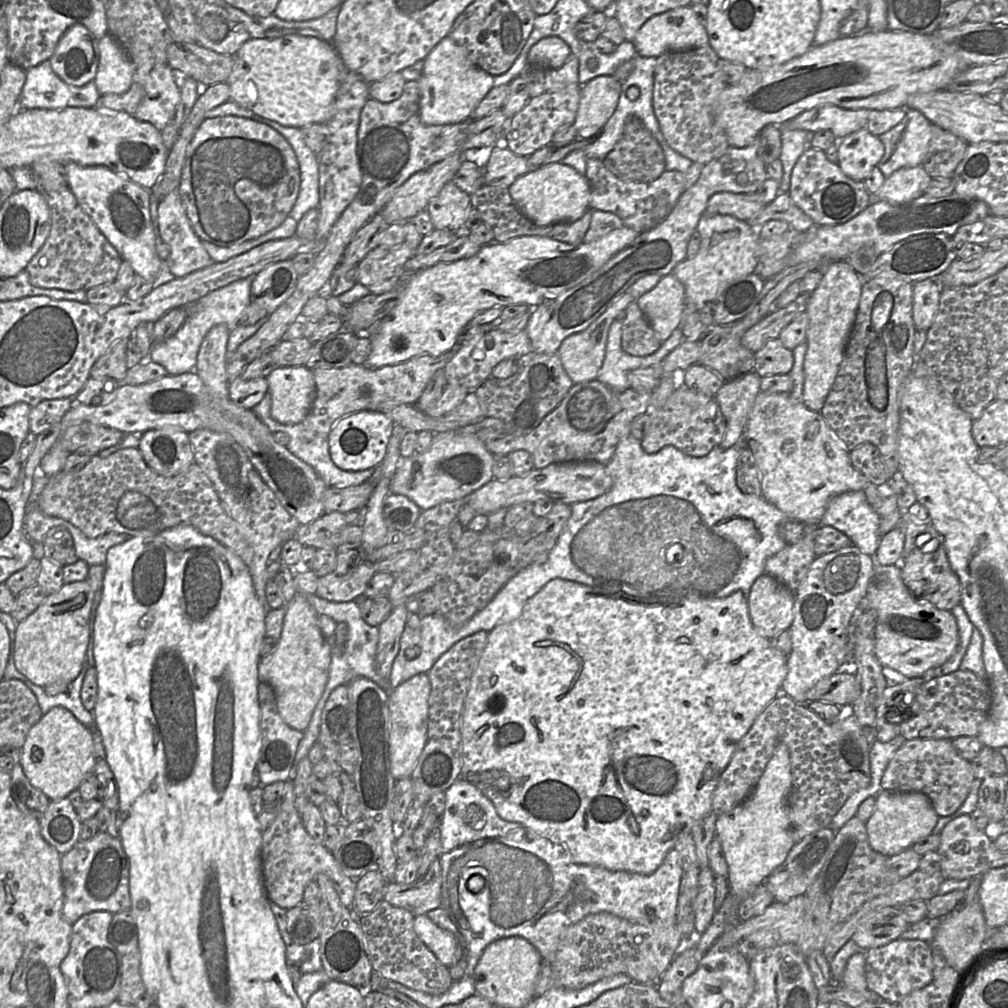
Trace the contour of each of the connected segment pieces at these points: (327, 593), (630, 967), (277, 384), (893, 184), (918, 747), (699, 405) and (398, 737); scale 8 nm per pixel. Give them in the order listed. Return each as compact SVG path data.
M364 560L347 574L338 575L334 571L320 577L316 594L332 602L354 601L365 592L375 573L373 563Z
M611 913L592 914L565 929L552 964L544 964L535 985L536 997L553 987L579 990L603 978L626 974L639 984L656 984L677 954L681 934L677 925L646 926Z
M303 366L277 367L268 376L271 415L282 424L298 424L310 413L316 386L313 370Z
M922 165L900 168L886 177L879 191L872 195L872 202L885 201L892 205L910 202L922 196L931 181Z
M912 739L906 740L890 760L881 787L887 791L924 793L941 817L952 815L961 807L975 779L969 760L957 753L952 740Z
M683 385L675 389L660 408L649 414L651 426L641 441L642 449L648 454L672 445L689 456L703 457L721 445L726 431L726 420L715 396L690 390Z
M427 673L417 674L389 692L389 756L394 779L410 778L427 741L428 698L431 684Z

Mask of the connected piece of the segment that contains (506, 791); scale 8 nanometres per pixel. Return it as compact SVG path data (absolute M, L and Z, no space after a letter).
M553 579L527 601L518 618L509 623L496 626L488 634L486 647L470 680L470 686L461 715L462 768L460 778L474 785L489 798L502 819L517 822L553 843L566 846L576 863L599 866L609 871L625 871L649 875L659 868L667 853L673 850L679 833L689 831L695 821L712 812L714 790L722 773L728 766L737 744L748 732L765 707L780 694L786 675L787 656L773 648L770 644L770 639L761 636L757 632L749 616L747 594L743 591L736 591L728 597L718 599L700 597L636 598L569 580Z

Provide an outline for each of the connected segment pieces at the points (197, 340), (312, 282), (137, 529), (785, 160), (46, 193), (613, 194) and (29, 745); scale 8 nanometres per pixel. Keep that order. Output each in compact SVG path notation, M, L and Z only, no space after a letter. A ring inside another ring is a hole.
M250 276L232 282L185 306L186 319L182 326L170 338L153 342L148 359L162 365L170 375L194 371L200 345L208 331L218 324L225 324L230 331L238 326L241 315L252 302L250 295L252 279L253 276Z
M406 81L402 95L392 102L382 103L372 98L366 102L360 114L357 132L361 187L331 228L324 244L319 247L313 266L298 278L293 293L269 315L267 322L253 336L229 355L226 365L229 380L240 376L253 360L278 344L290 325L301 319L302 309L308 300L325 290L355 234L383 209L399 186L413 174L427 169L455 152L462 152L462 142L473 119L456 124L426 125L419 116L419 103L418 81Z
M123 448L104 458L95 454L77 471L58 472L48 479L38 503L45 515L68 521L88 538L108 533L128 534L131 537L152 536L178 525L191 525L230 549L246 565L251 563L254 556L252 546L224 509L212 482L197 463L179 475L163 476L148 467L138 448Z
M781 127L782 149L780 160L783 165L783 177L779 183L780 192L789 191L792 171L798 159L809 147L813 134L804 130Z
M34 177L36 190L43 196L50 210L51 229L43 246L26 267L30 283L40 288L66 291L88 290L112 283L122 263L117 250L82 210L69 186L56 191L49 190Z
M587 158L585 178L590 188L589 208L617 215L625 227L638 234L656 227L673 210L685 189L685 173L664 171L652 182L624 181L609 171L603 160Z
M56 706L44 714L29 730L21 748L20 764L30 783L42 791L51 801L60 800L79 788L84 778L94 771L96 756L92 728L82 724L66 708Z

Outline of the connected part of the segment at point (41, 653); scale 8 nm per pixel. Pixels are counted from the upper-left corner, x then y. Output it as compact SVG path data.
M87 580L64 584L58 592L47 595L39 607L17 625L14 651L17 670L43 688L55 682L70 684L86 661L94 597L95 591Z

